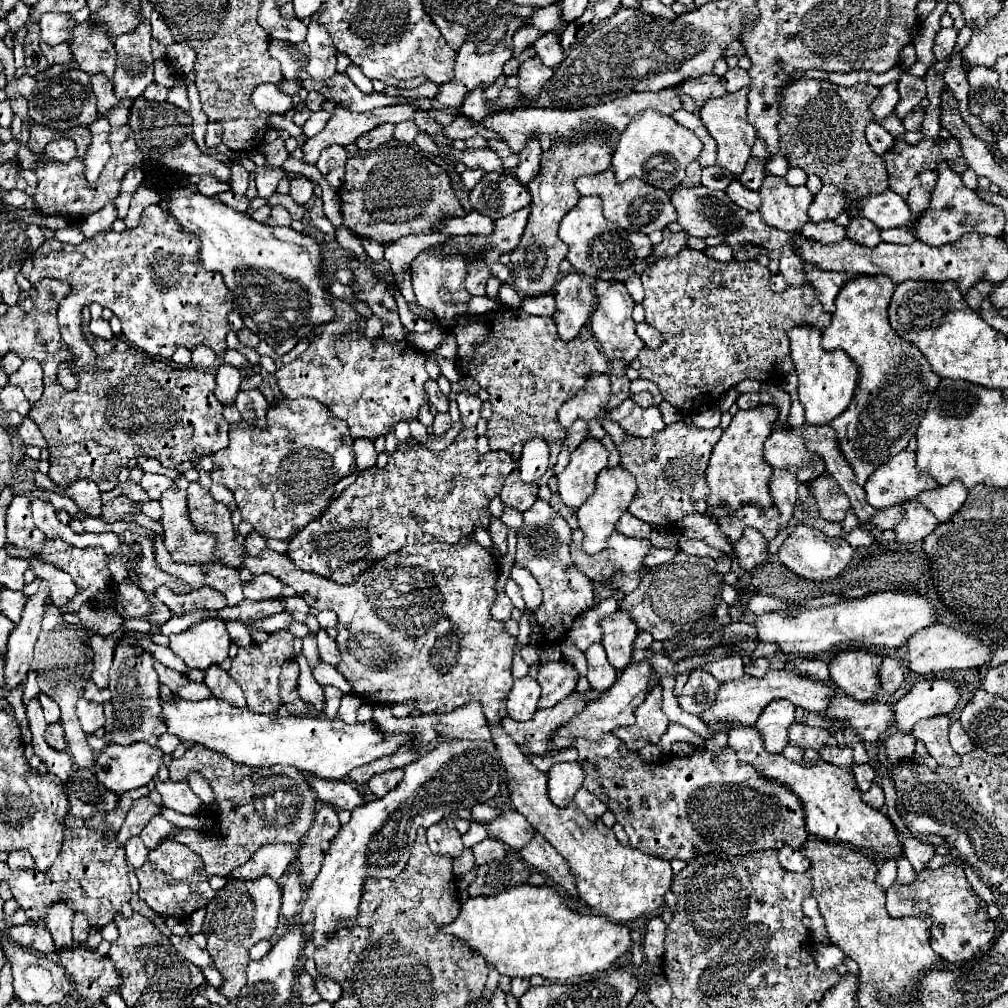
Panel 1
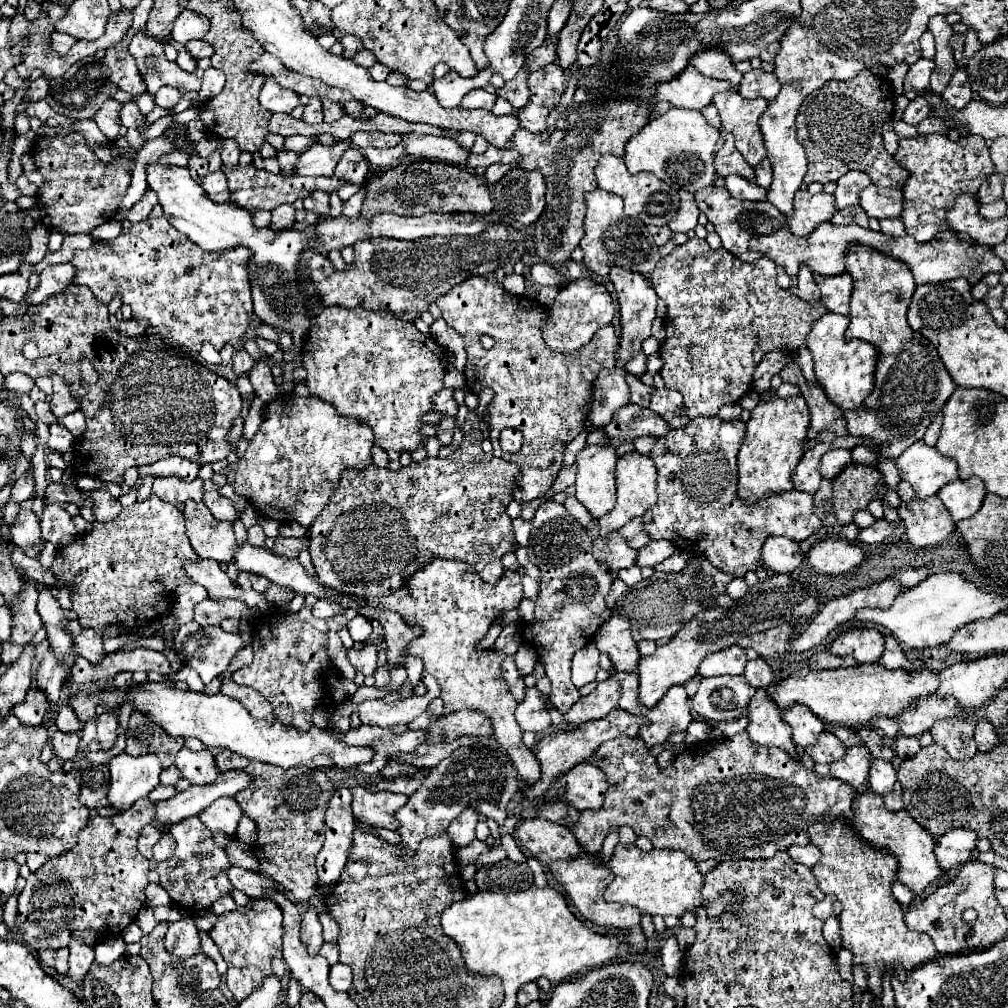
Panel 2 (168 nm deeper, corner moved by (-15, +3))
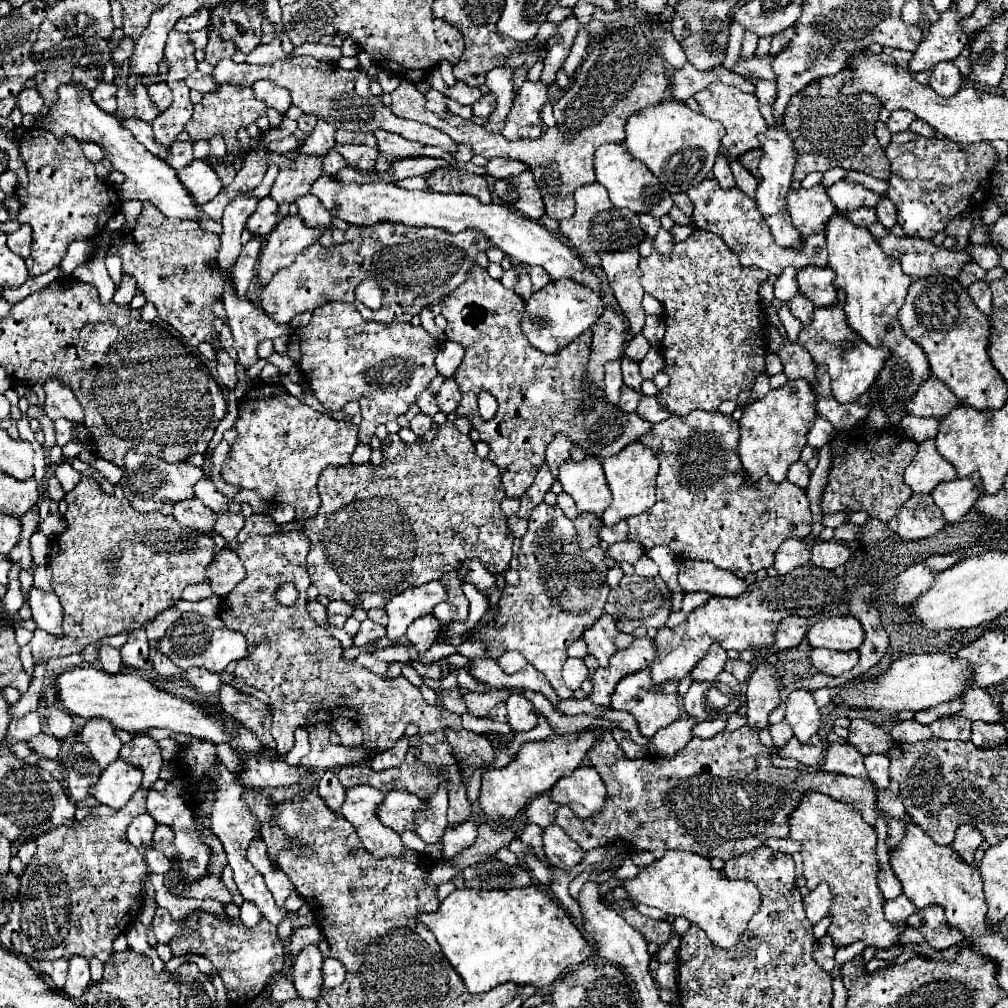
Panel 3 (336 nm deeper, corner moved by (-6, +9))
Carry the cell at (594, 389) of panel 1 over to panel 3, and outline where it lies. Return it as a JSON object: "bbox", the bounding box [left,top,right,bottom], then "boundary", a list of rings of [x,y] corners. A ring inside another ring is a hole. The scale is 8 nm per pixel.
{"bbox":[604,361,622,403],"boundary":[[[610,361],[610,363],[604,365],[604,393],[606,393],[606,401],[618,403],[620,389],[622,389],[620,361]]]}

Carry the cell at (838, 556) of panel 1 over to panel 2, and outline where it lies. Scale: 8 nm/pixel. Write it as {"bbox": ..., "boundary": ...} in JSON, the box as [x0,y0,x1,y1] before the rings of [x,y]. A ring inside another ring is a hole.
{"bbox":[805,539,865,575],"boundary":[[[825,539],[821,543],[815,543],[805,557],[819,573],[839,575],[859,565],[865,553],[857,543],[845,539]]]}

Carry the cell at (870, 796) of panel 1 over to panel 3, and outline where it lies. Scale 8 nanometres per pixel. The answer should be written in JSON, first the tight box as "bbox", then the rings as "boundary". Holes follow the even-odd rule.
{"bbox":[878,781,906,817],"boundary":[[[892,781],[888,789],[880,789],[878,791],[878,807],[892,817],[906,817],[906,809],[902,805],[902,797],[900,797],[900,789],[898,783]]]}

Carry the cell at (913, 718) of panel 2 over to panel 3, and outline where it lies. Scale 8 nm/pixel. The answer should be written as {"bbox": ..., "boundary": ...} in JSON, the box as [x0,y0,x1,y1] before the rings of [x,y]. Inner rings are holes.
{"bbox":[958,687,1002,723],"boundary":[[[974,687],[974,689],[966,691],[962,701],[964,701],[964,709],[958,715],[966,717],[970,721],[984,721],[984,723],[1002,721],[1002,709],[986,689]]]}

